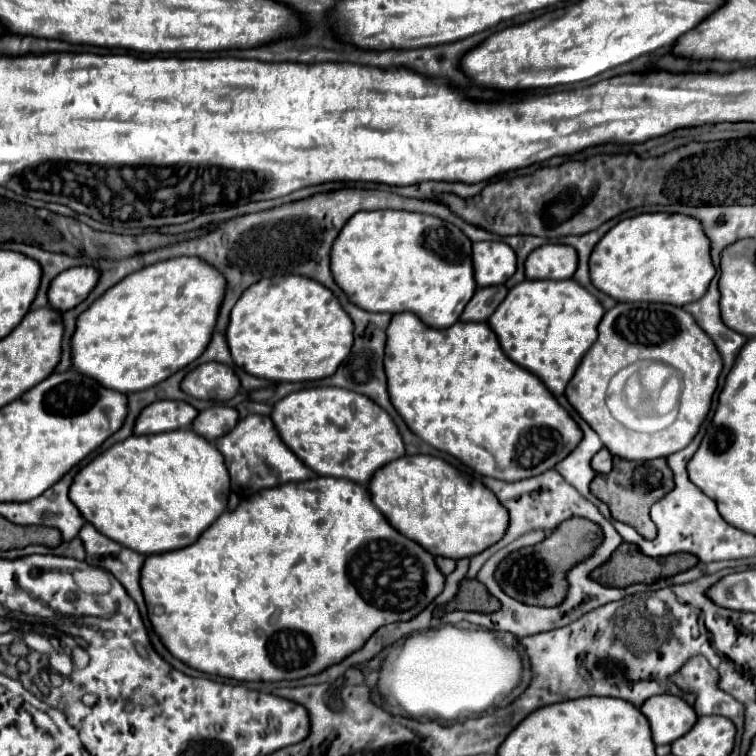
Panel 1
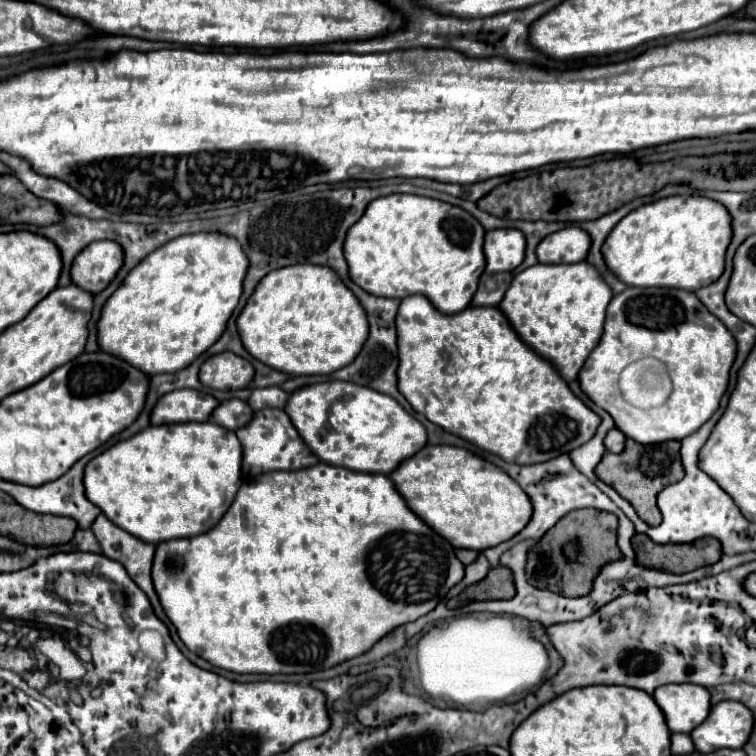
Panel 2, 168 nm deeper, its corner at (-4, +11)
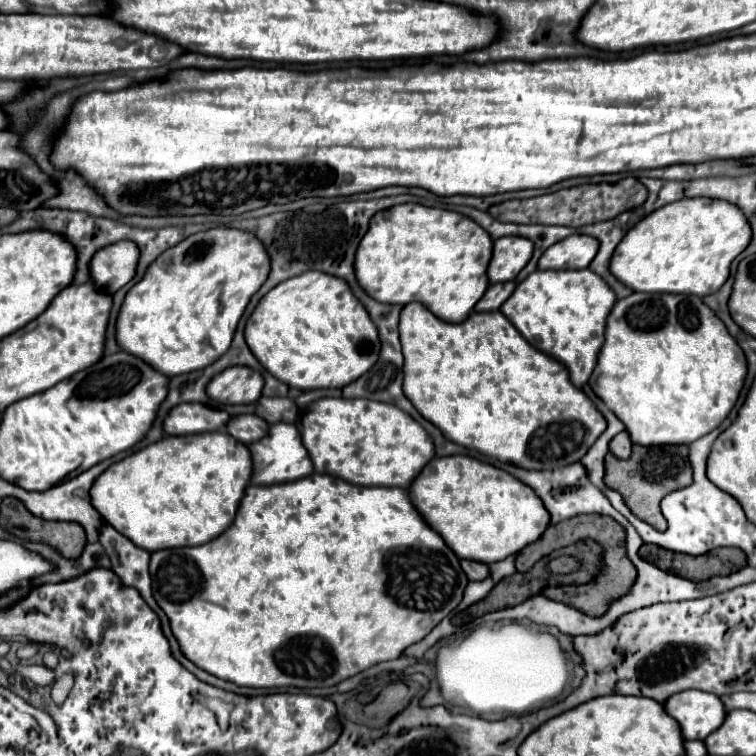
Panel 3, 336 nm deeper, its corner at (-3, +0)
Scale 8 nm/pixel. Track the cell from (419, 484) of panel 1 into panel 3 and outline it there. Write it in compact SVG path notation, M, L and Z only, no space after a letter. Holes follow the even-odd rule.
M450 455L450 457L434 457L418 475L414 483L410 483L410 499L412 505L418 507L422 519L444 539L448 547L460 557L460 559L472 559L480 563L496 563L506 559L508 555L514 555L522 551L526 545L534 543L544 529L548 527L550 515L544 509L544 505L538 501L536 493L508 475L506 471L482 463L478 459L466 457L466 455Z

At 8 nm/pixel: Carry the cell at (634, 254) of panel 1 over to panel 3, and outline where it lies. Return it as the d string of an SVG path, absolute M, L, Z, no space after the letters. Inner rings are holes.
M706 197L682 199L638 221L618 243L610 259L610 271L632 291L706 297L724 285L730 263L746 249L750 237L750 225L736 205Z

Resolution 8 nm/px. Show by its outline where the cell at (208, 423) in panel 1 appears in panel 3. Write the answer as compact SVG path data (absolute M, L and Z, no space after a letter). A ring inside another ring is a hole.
M236 415L236 417L230 417L224 431L234 439L238 439L240 443L248 445L262 439L262 435L266 435L268 423L258 415Z

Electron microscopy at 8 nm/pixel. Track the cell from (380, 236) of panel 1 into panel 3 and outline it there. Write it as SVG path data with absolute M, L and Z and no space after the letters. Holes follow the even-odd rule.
M404 203L384 209L374 215L370 229L358 245L358 255L354 259L354 271L360 287L376 301L390 305L408 305L420 301L426 305L438 319L448 323L462 323L478 303L478 299L488 289L486 267L492 257L492 239L478 223L472 219L446 211L424 207L418 203Z

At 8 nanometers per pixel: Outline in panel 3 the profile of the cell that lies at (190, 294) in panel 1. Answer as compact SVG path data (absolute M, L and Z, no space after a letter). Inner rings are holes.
M210 229L186 237L178 245L164 251L144 273L144 277L126 293L116 321L116 343L130 355L140 355L144 363L156 367L166 377L190 373L214 363L222 357L234 337L234 329L250 301L270 273L270 259L262 243L238 229Z

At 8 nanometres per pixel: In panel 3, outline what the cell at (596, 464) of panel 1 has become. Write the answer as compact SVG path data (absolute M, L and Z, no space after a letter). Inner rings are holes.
M626 431L618 433L610 441L610 451L612 451L612 455L618 455L618 459L628 459L630 457L630 449L632 449L632 441L630 441Z

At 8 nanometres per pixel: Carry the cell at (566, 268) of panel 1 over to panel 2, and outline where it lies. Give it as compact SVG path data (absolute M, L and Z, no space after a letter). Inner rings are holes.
M569 226L543 238L537 248L537 258L545 264L583 262L589 254L589 246L591 236L577 226Z

